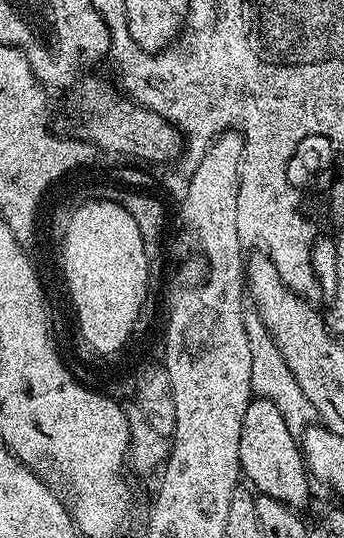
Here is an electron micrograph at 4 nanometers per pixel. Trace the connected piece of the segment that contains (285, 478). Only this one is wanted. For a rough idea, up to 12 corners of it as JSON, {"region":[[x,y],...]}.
{"region":[[252,397],[239,464],[258,495],[300,511],[310,475],[283,412]]}

